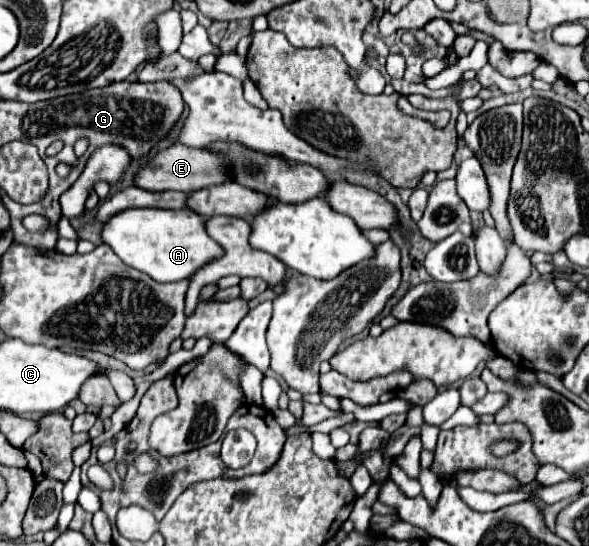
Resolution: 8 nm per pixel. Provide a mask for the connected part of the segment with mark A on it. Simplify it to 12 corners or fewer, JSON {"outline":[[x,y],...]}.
{"outline":[[130,208],[102,240],[156,282],[190,278],[224,256],[206,220]]}

